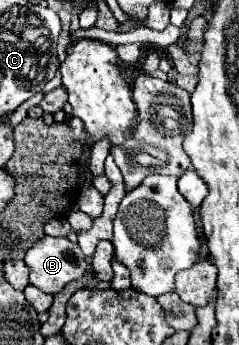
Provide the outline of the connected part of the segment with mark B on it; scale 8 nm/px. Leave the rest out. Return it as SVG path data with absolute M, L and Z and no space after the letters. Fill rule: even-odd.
M48 235L38 239L26 251L24 263L30 267L30 283L48 295L56 295L60 289L64 289L64 285L80 279L84 275L84 271L88 269L86 257L78 243L70 241L68 237L48 237Z

